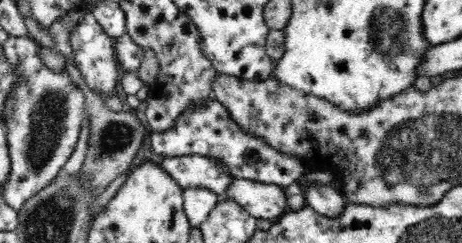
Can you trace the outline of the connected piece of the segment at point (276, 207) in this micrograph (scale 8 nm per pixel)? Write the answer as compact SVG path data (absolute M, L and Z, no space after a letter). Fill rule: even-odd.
M236 178L224 193L237 201L251 217L276 221L287 210L287 195L282 185Z

